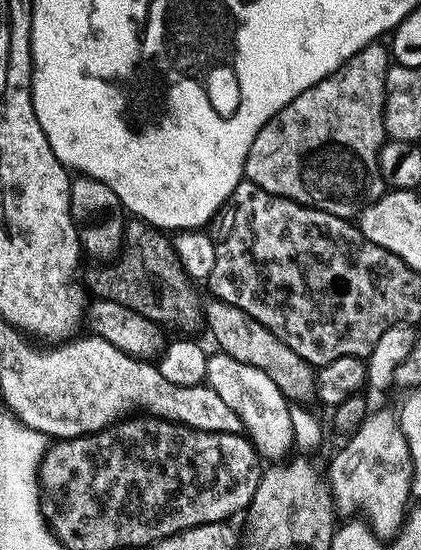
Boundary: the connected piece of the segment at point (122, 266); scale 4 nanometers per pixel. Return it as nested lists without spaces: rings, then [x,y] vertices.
[[[128,218],[123,224],[122,246],[117,254],[110,261],[95,266],[99,267],[87,271],[86,287],[94,298],[117,301],[117,305],[125,305],[125,309],[133,309],[133,313],[141,313],[141,317],[158,325],[177,323],[191,327],[200,322],[201,299],[195,296],[196,284],[185,273],[174,242],[151,223]]]

